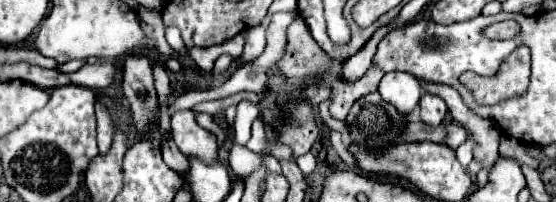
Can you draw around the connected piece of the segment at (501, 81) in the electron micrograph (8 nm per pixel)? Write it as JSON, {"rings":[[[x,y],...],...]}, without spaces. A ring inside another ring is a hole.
{"rings":[[[520,46],[506,58],[494,78],[481,78],[474,72],[463,73],[459,81],[472,92],[478,104],[496,104],[504,98],[526,92],[530,78],[530,48]]]}

